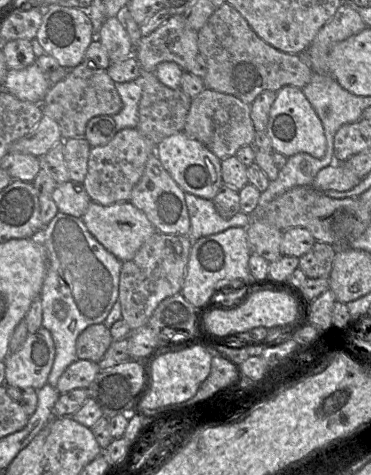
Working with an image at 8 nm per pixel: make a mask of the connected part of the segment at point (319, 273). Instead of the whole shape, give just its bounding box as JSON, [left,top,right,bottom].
[299,241,336,278]

